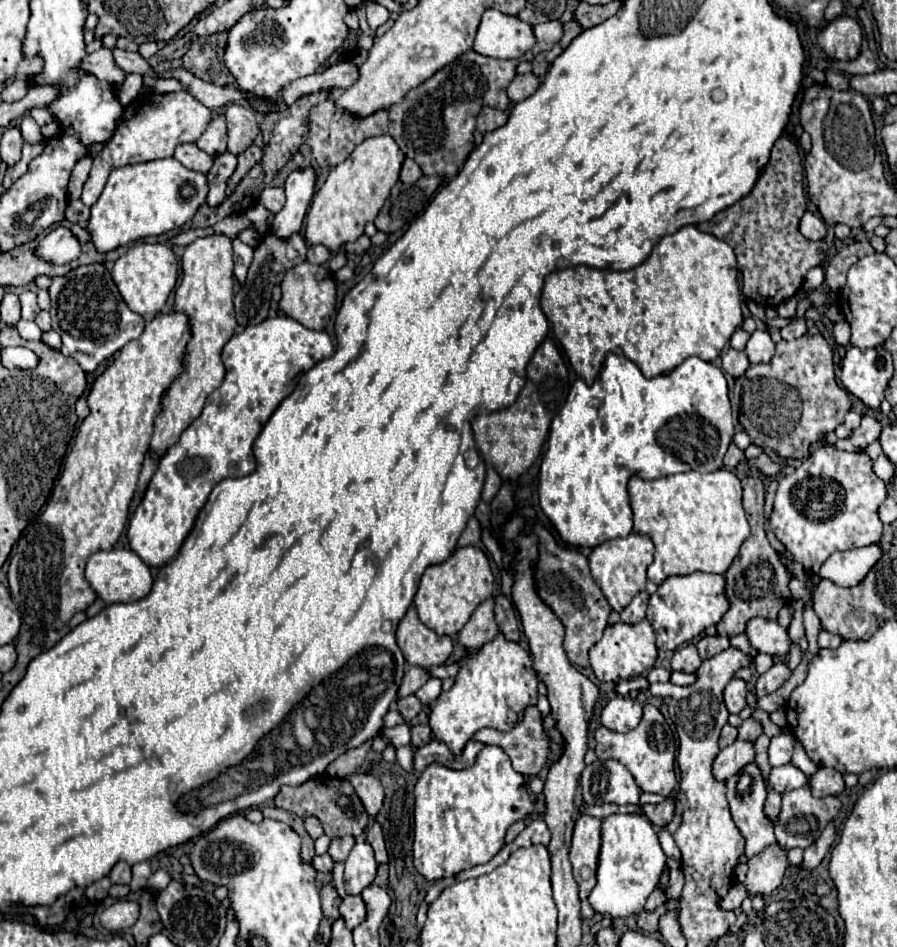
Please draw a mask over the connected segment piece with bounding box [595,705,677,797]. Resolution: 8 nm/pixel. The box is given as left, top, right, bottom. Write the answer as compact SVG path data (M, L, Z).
M645 705L643 709L643 717L641 723L629 731L629 733L613 733L605 727L599 727L595 731L595 755L597 759L605 761L605 759L617 759L619 763L623 763L631 775L635 777L635 783L647 791L647 793L657 793L663 797L669 797L677 785L675 775L675 760L677 745L675 745L675 737L671 727L665 723L665 717L661 715L661 711L653 705Z

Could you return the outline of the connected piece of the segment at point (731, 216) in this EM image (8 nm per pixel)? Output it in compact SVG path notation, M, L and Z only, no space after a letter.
M781 137L771 149L771 159L761 171L753 191L735 205L719 211L711 221L697 227L729 243L737 255L741 291L747 299L769 309L793 297L809 269L823 263L827 253L825 241L807 241L799 233L799 219L807 209L803 191L803 161L799 149Z

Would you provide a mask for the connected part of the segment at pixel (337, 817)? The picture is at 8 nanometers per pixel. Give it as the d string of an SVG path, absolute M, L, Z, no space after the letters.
M329 775L313 777L299 787L287 787L287 785L281 787L281 791L275 797L275 805L289 813L299 815L299 817L315 815L323 823L325 835L329 835L331 839L339 839L345 835L351 835L351 837L363 835L365 827L369 823L369 815L365 813L361 799L355 795L353 785L347 779L337 779L337 777L329 777Z

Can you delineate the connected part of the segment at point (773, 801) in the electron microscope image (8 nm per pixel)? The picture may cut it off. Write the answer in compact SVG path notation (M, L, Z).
M767 787L767 791L769 791L769 795L767 795L767 801L765 801L765 815L775 825L779 811L781 811L781 795L775 793L771 787Z

